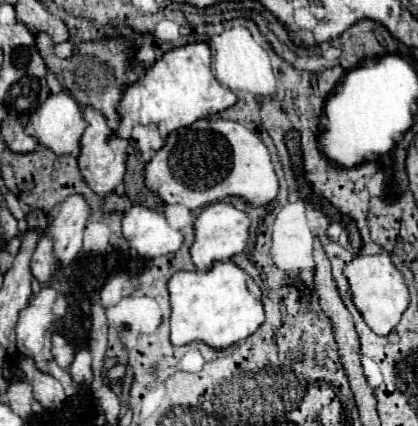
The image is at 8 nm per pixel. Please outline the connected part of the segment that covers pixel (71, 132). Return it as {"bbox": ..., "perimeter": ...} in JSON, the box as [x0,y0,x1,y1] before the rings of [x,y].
{"bbox":[27,92,87,154],"perimeter":[[[67,92],[51,94],[29,118],[27,134],[39,138],[39,142],[51,148],[55,154],[71,154],[79,148],[81,134],[87,122],[79,102]]]}

